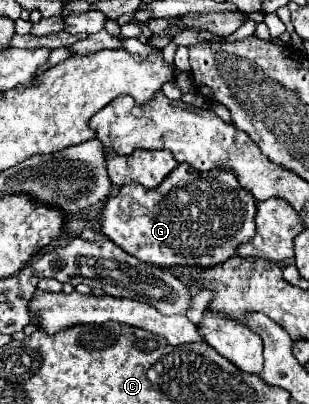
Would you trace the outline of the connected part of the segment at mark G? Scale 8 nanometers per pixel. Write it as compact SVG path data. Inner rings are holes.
M178 165L156 189L144 189L142 185L124 185L116 195L108 197L102 211L102 233L114 241L120 249L136 259L156 267L212 267L234 257L238 245L250 241L254 235L256 201L248 199L248 191L240 187L236 175L230 169L196 171L190 165Z

